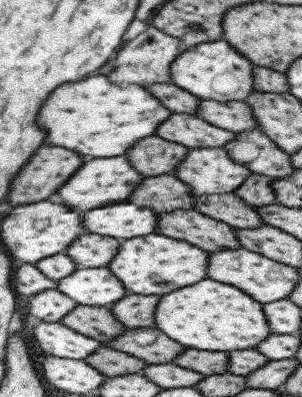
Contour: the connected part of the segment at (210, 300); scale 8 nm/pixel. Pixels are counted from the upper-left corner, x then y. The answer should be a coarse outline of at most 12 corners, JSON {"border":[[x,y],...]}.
{"border":[[205,278],[163,295],[155,327],[205,351],[269,334],[261,304]]}

